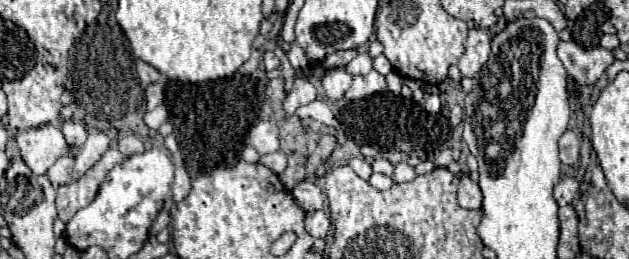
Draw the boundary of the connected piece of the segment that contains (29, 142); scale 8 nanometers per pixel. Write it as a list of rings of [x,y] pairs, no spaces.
[[[42,125],[36,129],[20,131],[16,143],[24,163],[34,175],[46,175],[56,159],[68,153],[68,143],[62,131],[54,125]]]

